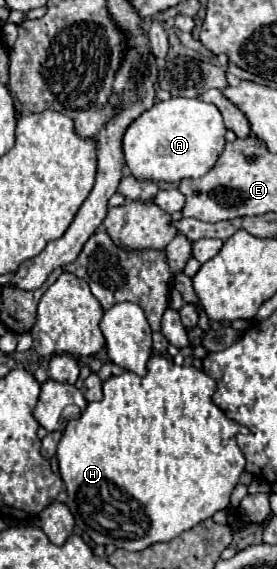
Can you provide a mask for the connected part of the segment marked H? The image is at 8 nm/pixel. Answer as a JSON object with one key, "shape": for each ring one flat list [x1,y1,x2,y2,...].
{"shape":[[152,356,148,360,148,374,144,378,132,374,132,372,124,372,116,378,108,378,104,382,104,398,98,402,90,402,86,406,86,410,82,412,80,418,72,418,68,420,66,430,62,440,58,442,58,464,60,464,60,474,64,480,64,486,68,490,68,508,76,518,76,524,96,542,102,546,114,544,116,548,124,548,124,550,144,550,156,542,170,542,172,538,180,536,182,532,190,530,192,526,200,524,206,518,212,518,218,510,226,510,228,502,230,502,230,494,234,490,234,486,238,484,240,474,244,472,244,454,240,452,238,444,236,444,236,434,240,432,240,424,230,420,214,402,212,402,212,394,216,390,216,382,202,370,190,366,176,366,172,360,164,358,164,356]]}

